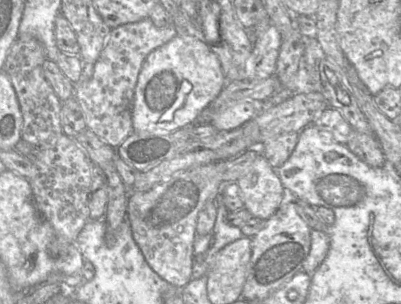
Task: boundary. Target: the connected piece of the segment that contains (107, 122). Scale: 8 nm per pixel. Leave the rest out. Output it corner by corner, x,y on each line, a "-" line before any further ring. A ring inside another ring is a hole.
149,18
112,28
97,61
93,64
92,77
87,81
75,83
73,97
83,112
85,127
112,148
117,148
133,131
131,111
134,90
145,58
175,35
176,30
171,22
158,28

